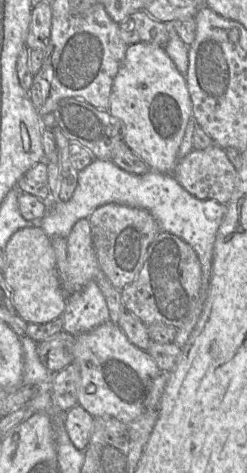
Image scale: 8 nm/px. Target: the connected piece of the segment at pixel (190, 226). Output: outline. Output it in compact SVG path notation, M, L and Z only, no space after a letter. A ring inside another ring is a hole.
M94 158L86 168L78 172L78 183L72 197L65 202L55 201L39 221L39 226L50 238L67 238L78 220L88 219L98 207L108 203L138 207L149 211L158 222L161 231L178 236L197 253L202 270L199 302L192 318L177 328L173 341L179 348L183 348L198 322L208 297L214 244L217 231L226 213L226 204L194 197L172 174L163 174L152 169L142 175L131 174L122 170L110 159Z

